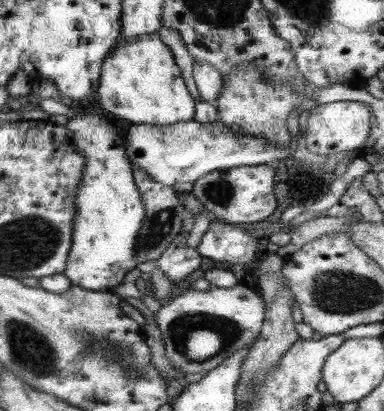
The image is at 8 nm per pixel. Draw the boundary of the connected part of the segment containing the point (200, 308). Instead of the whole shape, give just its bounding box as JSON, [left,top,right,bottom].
[155,287,264,373]

